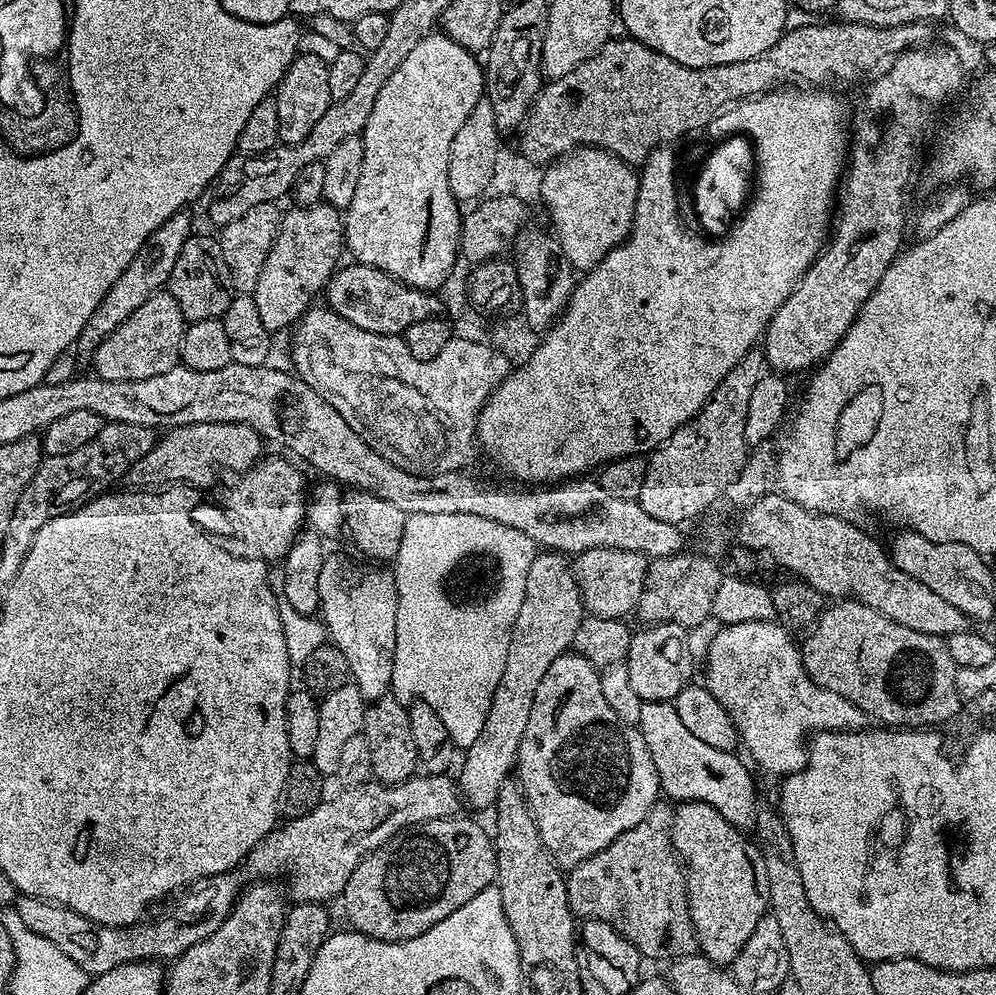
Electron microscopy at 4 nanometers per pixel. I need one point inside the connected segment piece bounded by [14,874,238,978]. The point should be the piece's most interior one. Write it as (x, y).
(95, 948)

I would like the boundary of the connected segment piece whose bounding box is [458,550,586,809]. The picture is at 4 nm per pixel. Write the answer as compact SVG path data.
M551 550L541 551L534 558L534 562L530 566L530 574L526 574L526 598L522 598L522 610L518 610L518 618L512 627L510 634L510 650L506 650L506 670L502 670L502 678L498 682L498 690L494 690L494 698L490 702L490 714L486 714L486 722L482 722L482 734L478 734L476 741L466 749L463 753L464 765L460 768L460 776L458 775L458 791L472 808L488 808L491 809L496 802L496 795L502 786L504 780L509 779L513 775L516 755L518 754L518 746L522 742L522 734L526 734L526 721L530 719L530 706L534 706L534 694L538 690L538 685L542 683L542 677L546 675L546 670L550 670L554 658L565 655L572 648L574 642L574 634L578 634L578 626L585 618L584 600L580 597L580 587L576 584L576 577L573 569L570 567L563 555L557 554Z

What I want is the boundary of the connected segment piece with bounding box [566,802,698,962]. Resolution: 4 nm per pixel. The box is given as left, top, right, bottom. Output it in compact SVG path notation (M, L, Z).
M657 802L646 814L646 818L642 818L642 822L638 822L638 826L630 826L630 830L626 830L622 834L618 834L618 838L614 838L614 842L610 846L606 846L598 854L594 854L590 858L583 860L578 867L571 869L567 873L566 883L568 886L568 901L572 907L573 917L583 918L584 920L601 920L609 924L614 931L622 934L628 939L632 945L640 951L641 957L652 960L665 960L671 962L682 956L693 955L697 951L696 931L692 925L692 919L688 913L688 887L686 885L686 873L676 855L672 850L672 813L673 805L668 802Z

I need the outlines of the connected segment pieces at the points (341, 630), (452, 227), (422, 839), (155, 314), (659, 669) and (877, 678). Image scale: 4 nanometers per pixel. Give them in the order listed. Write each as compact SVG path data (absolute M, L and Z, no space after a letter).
M325 555L322 574L318 574L319 615L331 643L346 657L351 683L358 686L365 702L375 702L389 695L392 686L398 610L396 574L389 569L387 572L387 567L356 560Z
M433 34L422 38L402 66L386 78L374 110L362 133L362 175L358 178L354 202L343 213L344 239L351 259L358 264L368 264L380 272L390 274L409 288L435 293L448 280L460 251L461 205L450 190L448 163L454 134L466 122L466 114L485 95L484 69L473 53L458 46L449 36Z
M449 818L447 820L428 820L425 824L415 825L403 832L399 836L393 836L387 840L381 848L375 848L371 854L364 857L364 861L357 866L354 874L350 874L350 882L346 882L342 893L344 900L344 916L348 919L347 927L354 932L360 932L364 936L369 936L371 940L409 940L418 938L418 934L426 934L430 926L438 926L442 918L454 914L458 906L466 906L474 894L478 894L486 888L493 887L496 878L496 846L493 837L480 824L475 824L472 820L458 820L460 818Z
M161 290L154 293L91 353L95 375L103 380L141 380L177 367L185 327L184 315L171 292Z
M653 624L633 631L628 651L630 686L642 702L672 702L693 679L692 640L681 624Z
M841 599L839 602L833 603L833 606L825 607L820 613L820 619L816 621L814 627L803 637L802 655L804 658L804 668L808 671L808 677L818 685L819 688L826 690L834 690L834 694L842 694L842 698L846 698L854 706L858 706L858 710L862 710L865 717L874 719L884 726L907 726L909 729L916 730L921 726L940 726L943 720L952 720L960 712L960 704L962 705L962 697L958 686L956 685L957 666L950 658L950 650L946 643L945 637L931 636L930 634L922 634L922 630L910 630L910 626L902 626L898 622L894 622L890 618L886 618L882 614L878 614L878 610L874 610L869 604L861 604L859 600Z

